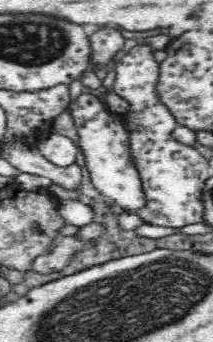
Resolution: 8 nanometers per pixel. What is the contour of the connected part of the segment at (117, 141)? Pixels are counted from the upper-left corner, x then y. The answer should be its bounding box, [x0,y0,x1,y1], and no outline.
[70,94,148,214]

